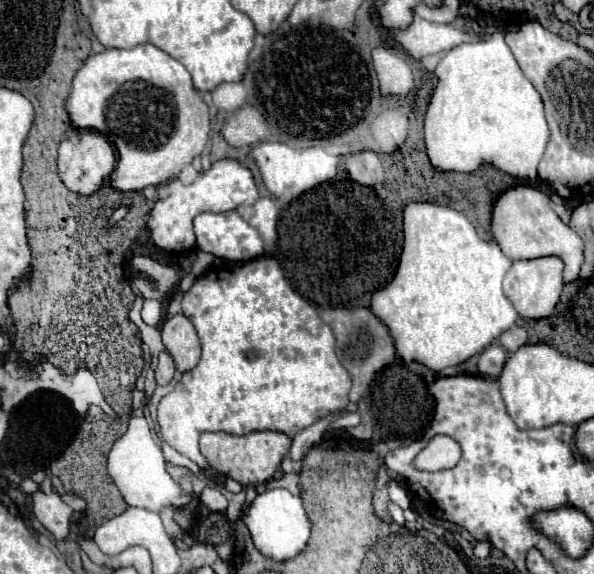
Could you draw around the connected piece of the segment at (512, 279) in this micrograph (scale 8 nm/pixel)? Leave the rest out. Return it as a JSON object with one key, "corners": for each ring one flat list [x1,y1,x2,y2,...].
{"corners":[[541,257,541,259,531,259,531,261,515,261,511,269,505,275,503,281,503,291,505,297,515,305,515,311,523,319,543,319,551,317,553,309,559,301,561,289,563,289,563,261,559,257]]}

